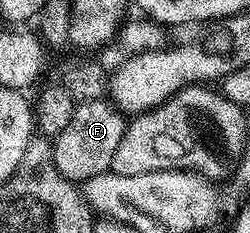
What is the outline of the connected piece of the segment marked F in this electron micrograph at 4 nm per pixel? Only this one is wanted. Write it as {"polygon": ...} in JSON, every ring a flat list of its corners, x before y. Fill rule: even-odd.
{"polygon":[[106,99,88,101,75,106,72,121,68,121,64,133,53,136,54,160,66,179,82,185,86,180,110,171,112,157,116,157,122,138,126,133,128,119,123,112]]}

